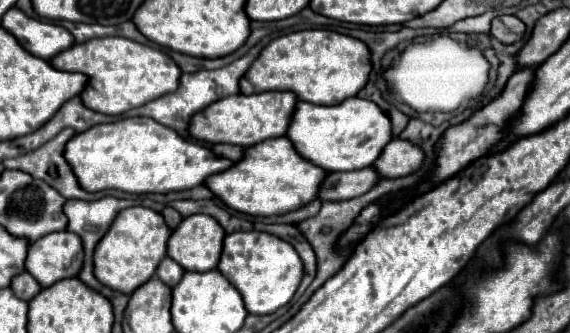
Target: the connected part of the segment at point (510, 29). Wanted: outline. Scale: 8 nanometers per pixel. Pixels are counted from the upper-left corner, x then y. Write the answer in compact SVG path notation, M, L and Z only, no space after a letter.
M496 16L492 20L492 30L490 34L500 40L502 44L514 44L524 38L526 34L526 24L516 18L516 16Z

